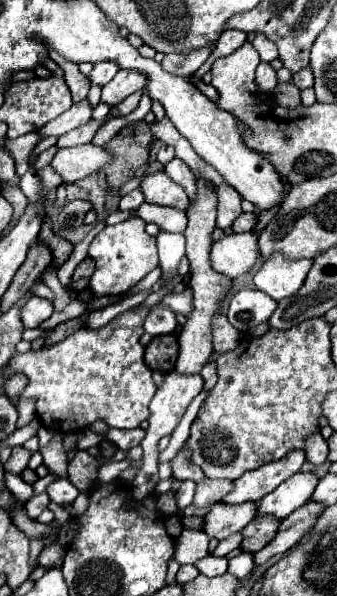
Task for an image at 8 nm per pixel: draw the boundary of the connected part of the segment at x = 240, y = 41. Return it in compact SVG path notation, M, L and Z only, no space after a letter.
M225 30L225 32L221 34L219 42L215 44L215 50L213 50L211 56L207 58L207 62L195 72L195 76L201 78L205 72L211 70L211 66L213 66L215 60L219 60L219 58L223 58L223 56L229 56L231 52L235 52L237 48L241 48L241 46L245 44L245 40L247 40L247 34L245 34L245 32L241 32L241 30Z

